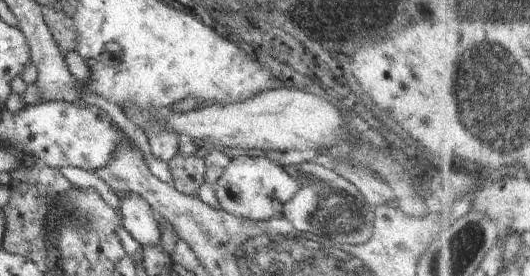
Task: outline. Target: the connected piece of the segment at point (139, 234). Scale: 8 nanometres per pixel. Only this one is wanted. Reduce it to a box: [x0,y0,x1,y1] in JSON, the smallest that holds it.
[121,192,161,247]

